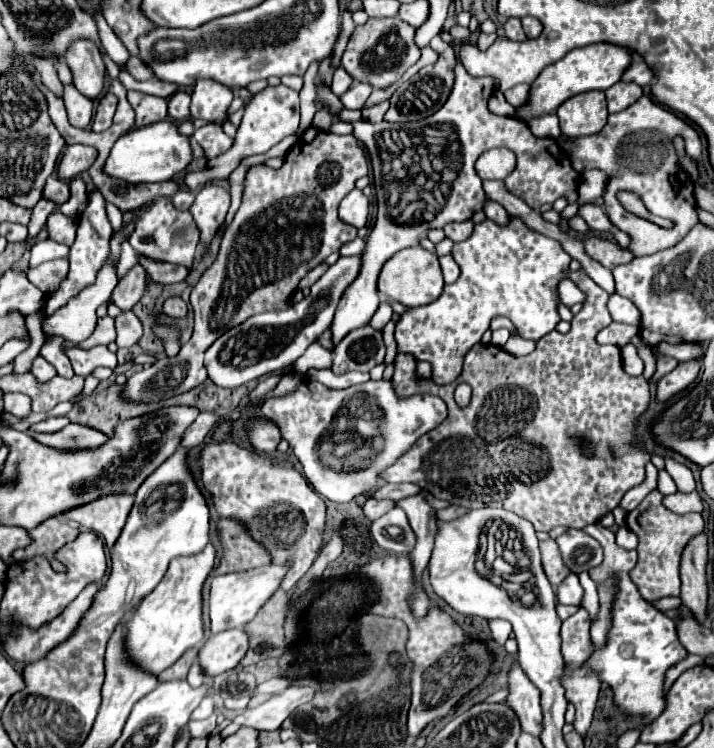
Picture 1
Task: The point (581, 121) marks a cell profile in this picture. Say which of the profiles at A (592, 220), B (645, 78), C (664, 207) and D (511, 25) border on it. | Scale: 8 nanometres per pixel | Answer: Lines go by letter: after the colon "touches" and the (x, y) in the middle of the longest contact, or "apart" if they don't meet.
A: apart
B: apart
C: touches (594, 133)
D: apart

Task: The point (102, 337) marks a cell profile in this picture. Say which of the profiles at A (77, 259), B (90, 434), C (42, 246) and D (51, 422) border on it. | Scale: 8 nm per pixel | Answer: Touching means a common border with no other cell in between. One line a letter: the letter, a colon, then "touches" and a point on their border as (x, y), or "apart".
A: apart
B: apart
C: apart
D: apart

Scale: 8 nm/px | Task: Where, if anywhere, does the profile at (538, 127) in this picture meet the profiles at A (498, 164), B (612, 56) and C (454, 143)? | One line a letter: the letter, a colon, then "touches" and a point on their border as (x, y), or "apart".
A: apart
B: touches (540, 115)
C: touches (536, 136)

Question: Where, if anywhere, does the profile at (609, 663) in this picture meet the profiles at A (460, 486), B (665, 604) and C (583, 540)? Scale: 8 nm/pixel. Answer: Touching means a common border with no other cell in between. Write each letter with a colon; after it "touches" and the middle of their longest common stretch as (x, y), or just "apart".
A: touches (589, 524)
B: touches (655, 608)
C: touches (599, 545)

